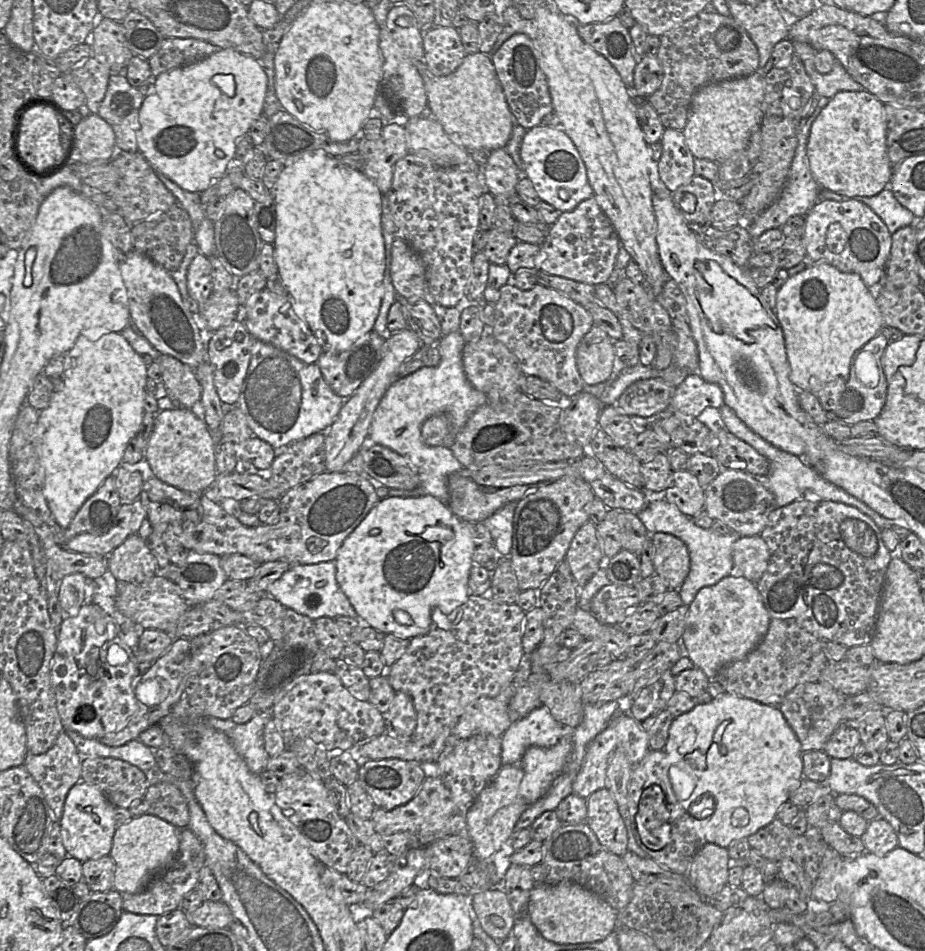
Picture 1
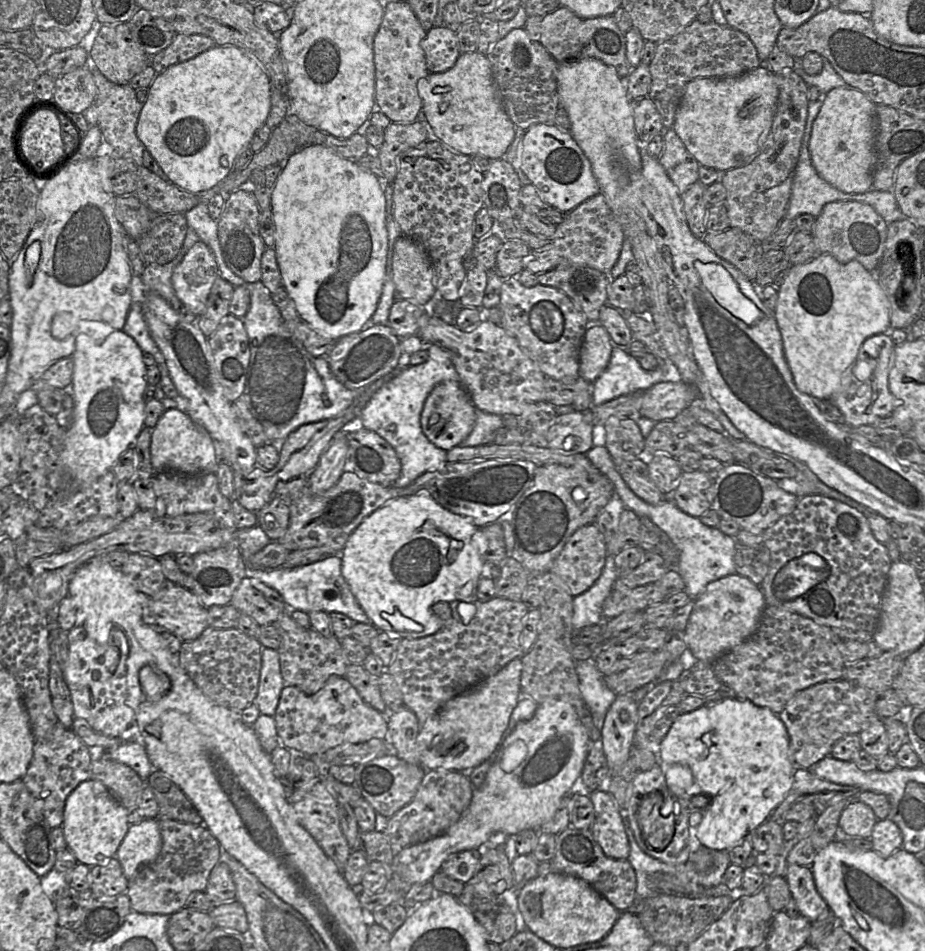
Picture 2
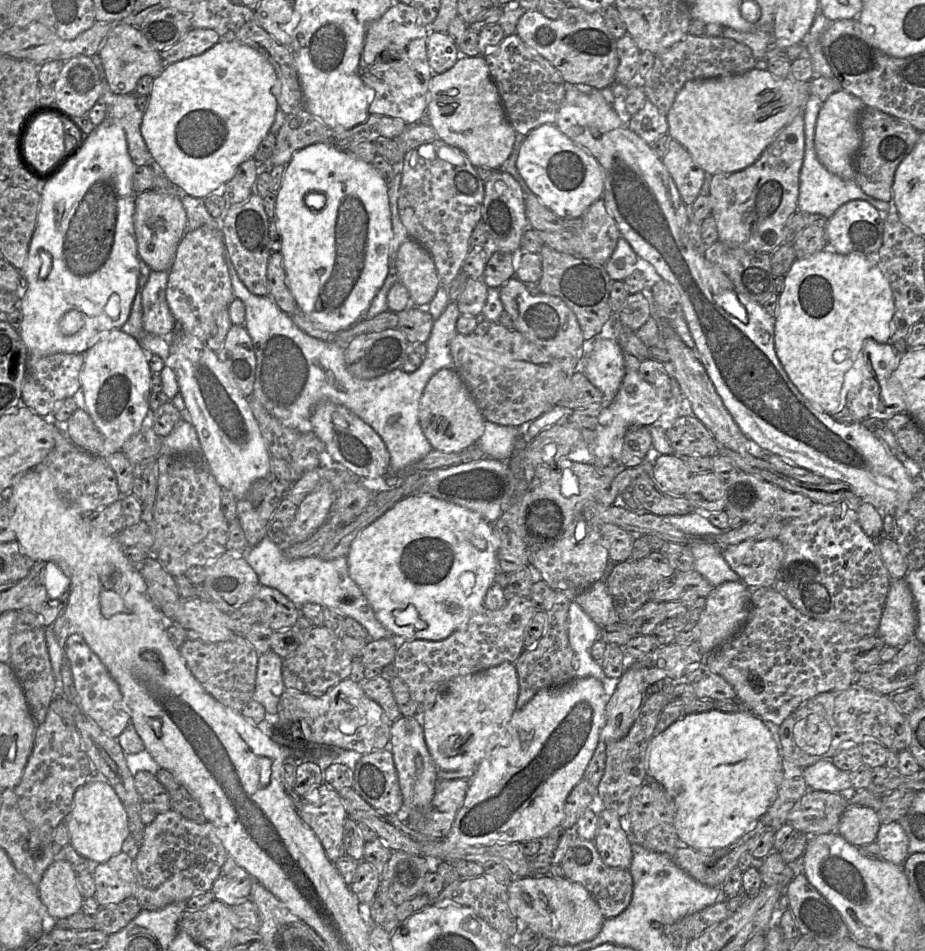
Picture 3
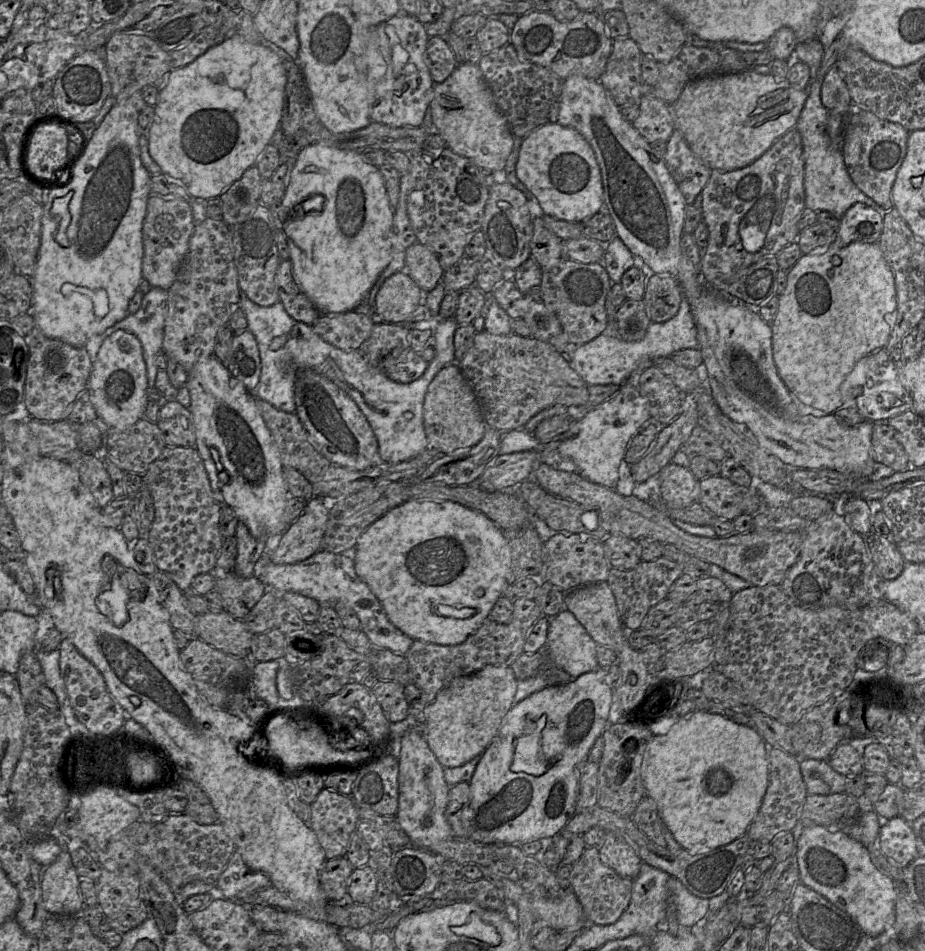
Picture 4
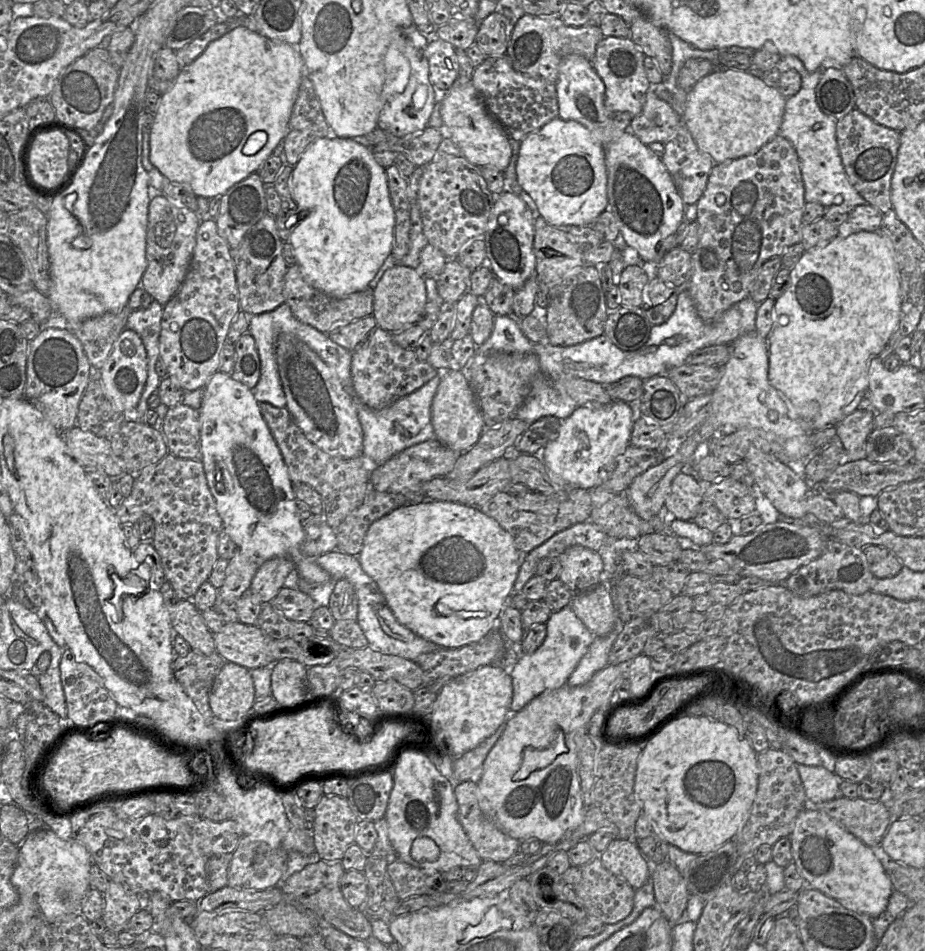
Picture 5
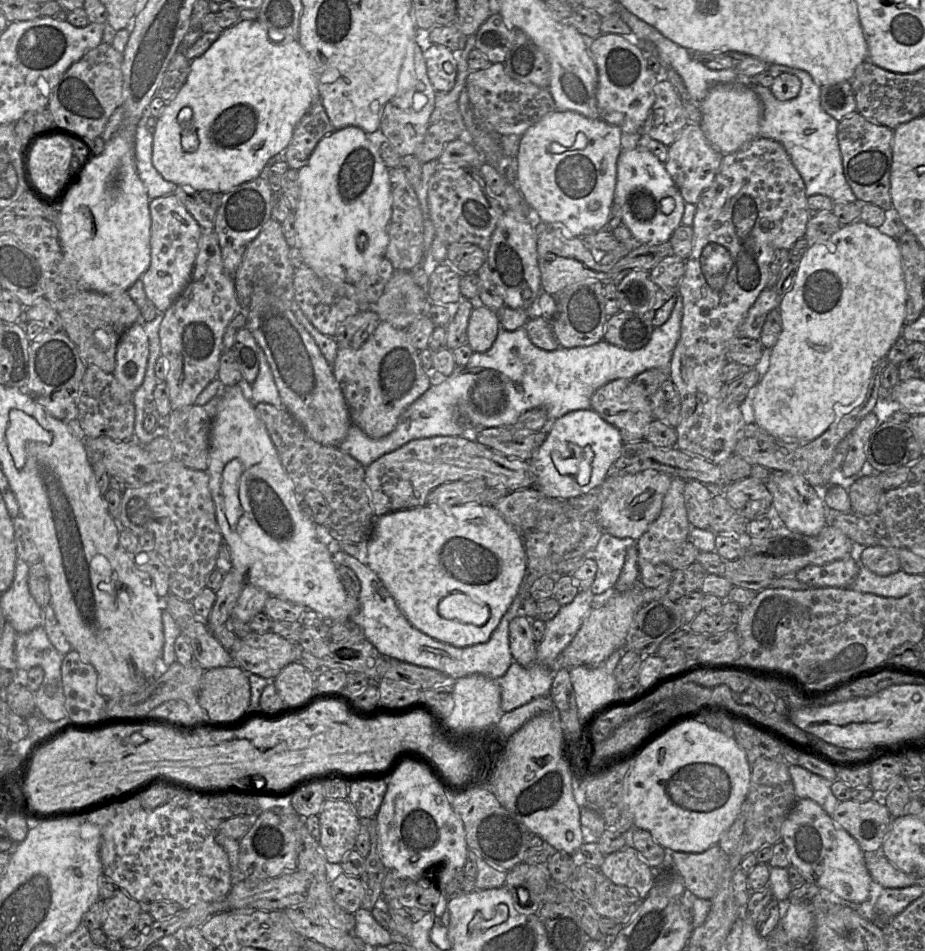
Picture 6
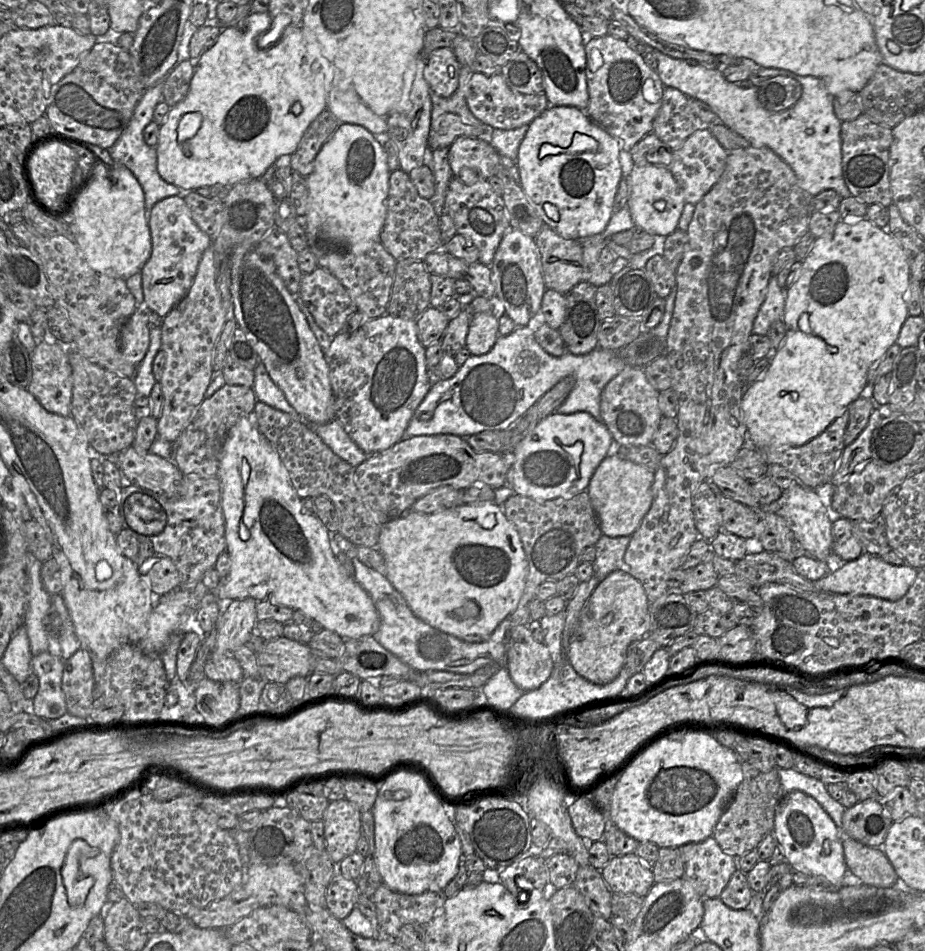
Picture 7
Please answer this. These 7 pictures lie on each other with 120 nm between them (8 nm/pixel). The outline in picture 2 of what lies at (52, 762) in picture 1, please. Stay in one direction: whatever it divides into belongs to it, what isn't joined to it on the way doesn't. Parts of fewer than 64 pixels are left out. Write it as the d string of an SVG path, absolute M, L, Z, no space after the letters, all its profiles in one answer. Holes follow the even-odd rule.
M59 721L46 738L35 741L33 757L22 780L32 796L43 801L42 812L52 829L62 825L65 802L70 793L91 778L92 760L93 750Z

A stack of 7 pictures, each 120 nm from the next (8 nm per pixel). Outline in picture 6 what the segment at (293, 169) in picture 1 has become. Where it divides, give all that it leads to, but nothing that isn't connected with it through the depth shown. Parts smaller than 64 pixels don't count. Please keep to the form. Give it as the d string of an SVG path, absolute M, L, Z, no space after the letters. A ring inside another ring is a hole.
M359 127L335 129L317 143L307 164L298 170L298 180L300 195L295 222L297 248L300 249L304 263L321 277L341 279L352 284L364 275L376 273L389 243L392 215L389 169L380 156L379 147L375 146ZM360 233L367 235L363 249L358 248L357 239Z

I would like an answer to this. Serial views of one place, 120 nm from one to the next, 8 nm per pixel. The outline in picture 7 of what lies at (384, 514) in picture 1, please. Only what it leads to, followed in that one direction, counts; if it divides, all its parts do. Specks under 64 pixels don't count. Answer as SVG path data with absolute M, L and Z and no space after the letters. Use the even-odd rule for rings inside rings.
M492 502L463 504L431 514L415 512L410 509L405 514L382 525L377 548L385 558L384 575L402 594L412 612L430 626L468 643L483 643L487 641L497 626L515 611L524 591L527 576L527 558L521 539L514 525L506 518L503 509ZM469 600L479 606L479 616L473 619L457 619L454 611Z

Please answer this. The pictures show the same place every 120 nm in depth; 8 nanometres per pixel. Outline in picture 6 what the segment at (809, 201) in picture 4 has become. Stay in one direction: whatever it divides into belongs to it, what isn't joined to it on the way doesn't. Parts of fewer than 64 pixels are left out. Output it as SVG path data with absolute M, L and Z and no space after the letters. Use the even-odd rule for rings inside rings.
M769 64L767 69L775 78L783 73L798 77L801 89L794 99L779 101L772 95L769 88L761 85L751 86L762 102L760 137L774 140L785 148L804 181L806 196L825 195L831 198L834 203L856 202L857 199L843 172L837 137L839 122L821 107L821 87L813 81L806 71L801 69L778 64Z

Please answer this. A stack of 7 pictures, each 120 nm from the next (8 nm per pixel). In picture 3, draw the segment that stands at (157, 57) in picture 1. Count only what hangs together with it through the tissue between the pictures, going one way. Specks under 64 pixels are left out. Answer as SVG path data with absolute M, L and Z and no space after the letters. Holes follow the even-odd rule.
M191 28L176 44L160 52L163 67L183 59L198 56L219 41L219 35L212 29Z

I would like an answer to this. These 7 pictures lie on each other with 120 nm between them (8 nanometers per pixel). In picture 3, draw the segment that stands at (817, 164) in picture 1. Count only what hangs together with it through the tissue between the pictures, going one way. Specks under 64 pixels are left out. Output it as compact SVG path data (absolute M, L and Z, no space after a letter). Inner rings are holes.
M840 89L823 102L818 114L814 138L817 158L829 172L843 179L854 179L854 160L861 144L859 115L864 107L859 98Z

